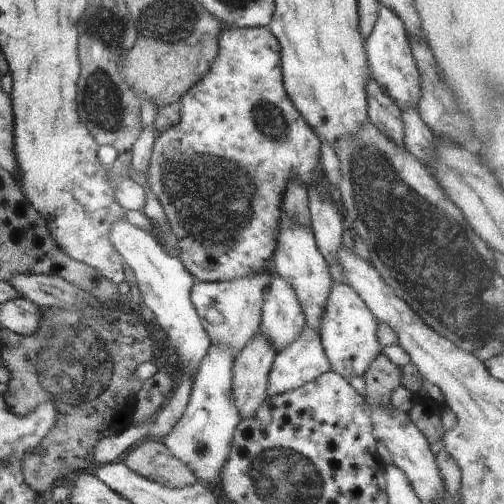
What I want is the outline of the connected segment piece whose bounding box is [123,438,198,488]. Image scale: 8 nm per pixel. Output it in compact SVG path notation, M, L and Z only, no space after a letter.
M155 438L132 448L123 463L132 472L164 486L184 488L198 482L194 472L172 456L162 440Z

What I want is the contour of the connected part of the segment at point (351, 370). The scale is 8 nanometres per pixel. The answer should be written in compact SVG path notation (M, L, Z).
M332 281L332 288L328 294L328 302L320 320L320 340L324 354L328 358L331 370L345 379L351 376L364 376L370 362L383 348L377 337L378 322L362 298L347 283Z

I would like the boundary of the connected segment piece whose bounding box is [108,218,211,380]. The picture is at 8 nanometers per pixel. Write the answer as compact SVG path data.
M122 218L110 226L108 236L116 252L134 272L141 296L141 309L149 318L156 318L156 322L166 332L171 346L174 347L177 357L176 372L186 372L190 379L194 380L200 362L208 354L211 345L210 337L191 301L191 288L195 278L184 268L179 257L166 253L159 242L160 235L155 232L145 232Z

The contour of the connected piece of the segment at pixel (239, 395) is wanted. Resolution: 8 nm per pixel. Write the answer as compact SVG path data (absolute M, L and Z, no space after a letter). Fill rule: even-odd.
M258 330L254 340L248 342L242 352L235 356L232 394L240 420L252 418L258 412L260 404L266 400L269 372L276 353L266 336Z

